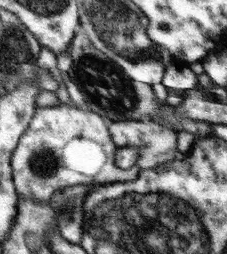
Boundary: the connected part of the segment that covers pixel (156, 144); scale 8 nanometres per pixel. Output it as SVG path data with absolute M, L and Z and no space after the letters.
M151 120L113 121L108 127L115 145L136 147L139 169L153 169L162 163L176 161L177 133Z

